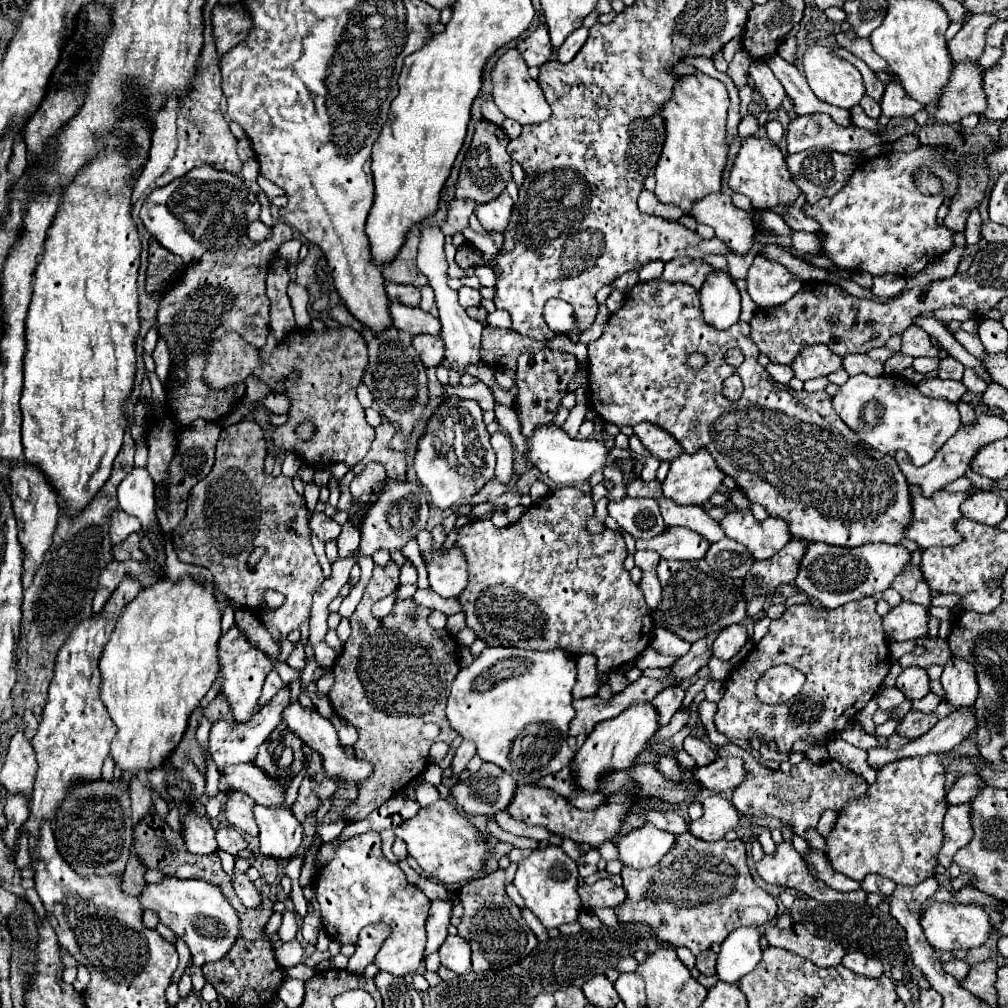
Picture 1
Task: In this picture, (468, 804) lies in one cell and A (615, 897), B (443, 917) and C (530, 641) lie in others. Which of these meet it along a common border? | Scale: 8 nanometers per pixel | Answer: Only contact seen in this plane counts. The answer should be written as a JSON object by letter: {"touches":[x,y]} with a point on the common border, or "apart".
{"A":"apart","B":"apart","C":"apart"}

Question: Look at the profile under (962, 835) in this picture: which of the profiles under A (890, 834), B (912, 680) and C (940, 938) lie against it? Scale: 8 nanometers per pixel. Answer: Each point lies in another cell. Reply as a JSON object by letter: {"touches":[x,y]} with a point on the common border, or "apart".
{"A":{"touches":[942,835]},"B":"apart","C":"apart"}

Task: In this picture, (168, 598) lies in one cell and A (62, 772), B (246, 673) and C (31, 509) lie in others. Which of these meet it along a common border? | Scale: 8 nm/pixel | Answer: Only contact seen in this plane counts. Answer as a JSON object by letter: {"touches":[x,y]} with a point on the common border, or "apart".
{"A":{"touches":[100,673]},"B":{"touches":[218,655]},"C":"apart"}

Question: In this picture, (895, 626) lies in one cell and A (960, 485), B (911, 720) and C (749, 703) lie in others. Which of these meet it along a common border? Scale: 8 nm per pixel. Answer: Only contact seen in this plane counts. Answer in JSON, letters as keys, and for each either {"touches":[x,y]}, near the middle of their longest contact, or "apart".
{"A":"apart","B":"apart","C":{"touches":[885,630]}}

